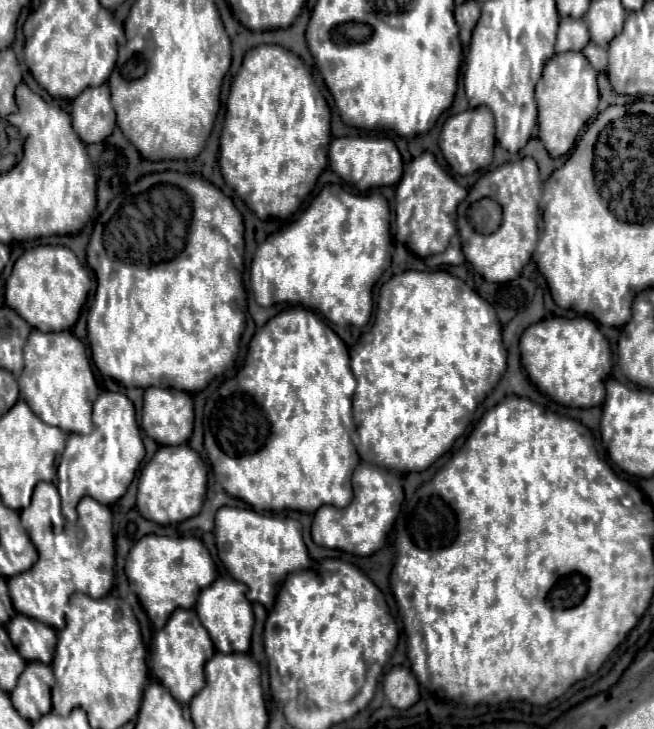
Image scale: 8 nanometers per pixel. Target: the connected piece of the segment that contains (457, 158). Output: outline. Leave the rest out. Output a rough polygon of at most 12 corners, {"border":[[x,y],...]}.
{"border":[[486,106],[454,114],[440,150],[458,176],[490,166],[494,116]]}

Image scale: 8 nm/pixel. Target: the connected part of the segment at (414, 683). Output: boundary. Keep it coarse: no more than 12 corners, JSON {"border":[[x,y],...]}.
{"border":[[392,668],[382,682],[386,700],[406,710],[418,702],[418,680]]}

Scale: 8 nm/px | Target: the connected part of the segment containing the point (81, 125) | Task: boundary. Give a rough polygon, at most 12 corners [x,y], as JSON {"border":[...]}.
{"border":[[108,84],[72,100],[74,132],[84,144],[116,126]]}

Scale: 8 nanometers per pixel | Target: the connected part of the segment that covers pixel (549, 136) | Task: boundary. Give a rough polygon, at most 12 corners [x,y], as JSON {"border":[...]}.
{"border":[[554,54],[536,84],[538,138],[574,148],[598,106],[596,70]]}

